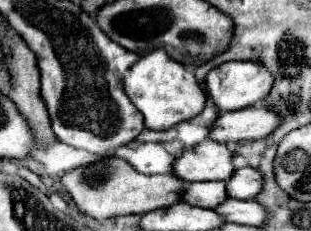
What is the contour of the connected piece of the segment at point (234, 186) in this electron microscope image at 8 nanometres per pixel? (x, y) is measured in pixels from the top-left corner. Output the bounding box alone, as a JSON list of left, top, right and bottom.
[226,167,262,199]

